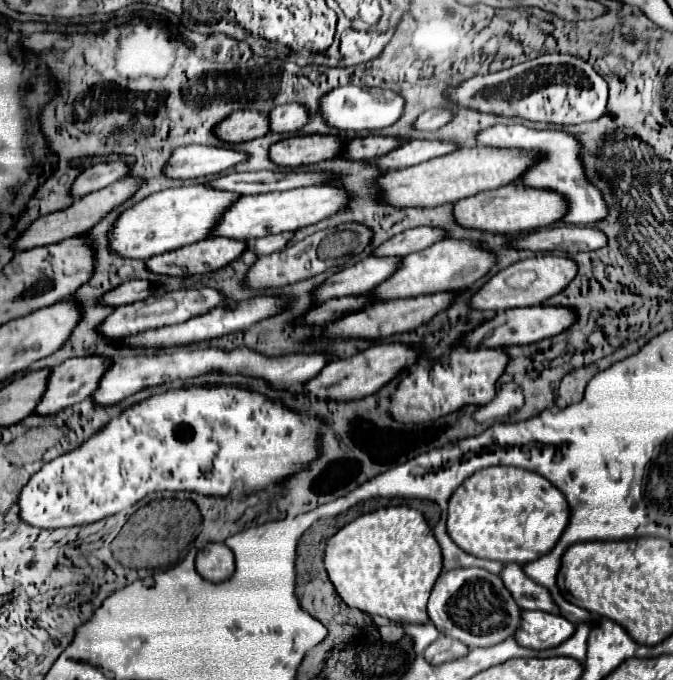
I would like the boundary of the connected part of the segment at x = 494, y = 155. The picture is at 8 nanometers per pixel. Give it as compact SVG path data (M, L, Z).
M475 146L475 148L461 148L449 156L433 158L429 162L421 162L417 166L405 170L393 170L381 176L379 186L383 188L383 196L393 206L439 206L445 202L459 202L479 192L503 188L533 168L537 162L543 160L539 150L521 150L521 148L489 148L489 146Z

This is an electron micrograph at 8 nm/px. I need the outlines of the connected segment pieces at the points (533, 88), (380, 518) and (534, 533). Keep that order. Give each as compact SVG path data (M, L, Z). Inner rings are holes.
M543 54L507 70L473 76L461 86L449 90L453 102L469 106L481 112L493 112L501 116L519 116L531 122L549 124L583 124L597 120L605 112L607 82L595 72L595 68L571 54Z
M389 506L389 508L379 508L371 514L365 514L353 520L351 524L343 526L327 542L325 568L337 594L347 606L363 610L373 616L385 616L399 624L425 624L429 622L429 616L425 610L429 600L429 590L435 586L435 580L443 570L443 554L433 536L433 530L429 528L421 512L409 506L397 506L397 508Z
M495 466L475 472L449 500L447 532L465 552L503 564L533 562L555 548L571 520L565 494L543 476L523 470Z

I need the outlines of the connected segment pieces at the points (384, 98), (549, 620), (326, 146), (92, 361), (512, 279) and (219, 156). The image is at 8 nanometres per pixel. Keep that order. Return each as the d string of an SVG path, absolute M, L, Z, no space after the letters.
M355 84L335 88L321 100L321 110L329 126L339 130L377 130L395 124L405 112L405 98L385 88L361 88Z
M523 612L521 630L517 630L517 644L533 650L547 650L563 644L575 632L575 624L557 614Z
M299 134L287 140L281 140L271 146L269 156L279 166L309 166L321 160L331 160L341 154L345 148L345 136L333 134Z
M77 356L69 358L63 364L55 366L51 370L47 392L41 400L41 406L37 406L37 414L55 414L57 410L63 410L65 406L73 406L85 398L89 398L103 374L113 364L107 356Z
M539 256L539 258L527 258L521 260L499 274L495 274L473 298L471 306L479 310L509 310L519 306L537 306L543 304L545 298L551 298L553 294L559 294L573 278L577 276L577 262L565 256Z
M181 146L181 150L173 152L173 158L169 160L165 174L169 178L203 178L221 174L241 162L247 162L249 154L233 150L233 148L221 148L221 146Z

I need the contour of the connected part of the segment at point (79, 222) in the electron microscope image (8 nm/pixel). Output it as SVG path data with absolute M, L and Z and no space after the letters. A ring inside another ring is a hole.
M125 176L113 184L109 184L107 188L103 190L97 190L97 192L91 192L91 194L85 194L85 198L77 198L73 202L73 206L61 210L61 212L53 212L49 216L43 216L39 220L35 220L31 224L31 228L15 240L15 250L29 250L29 248L35 248L35 246L43 246L43 244L53 244L53 242L61 242L65 238L73 238L73 236L81 236L85 232L89 232L97 222L101 222L109 212L113 212L117 206L121 206L125 200L133 198L133 194L141 188L141 178L139 176Z

